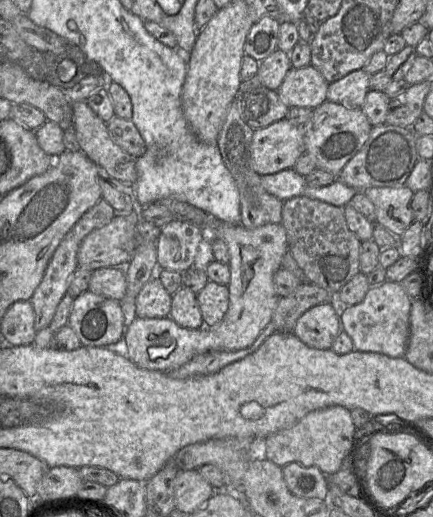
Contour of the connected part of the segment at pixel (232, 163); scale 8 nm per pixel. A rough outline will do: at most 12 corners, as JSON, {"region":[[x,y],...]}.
{"region":[[231,103],[217,138],[239,191],[240,224],[282,222],[283,201],[251,165],[254,130]]}

